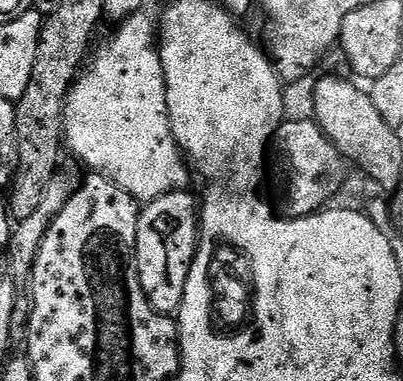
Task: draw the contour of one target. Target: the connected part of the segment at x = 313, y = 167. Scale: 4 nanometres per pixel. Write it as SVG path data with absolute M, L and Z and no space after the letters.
M313 118L294 119L283 122L277 136L278 151L286 162L286 171L290 174L290 188L286 191L287 216L302 219L306 215L315 215L334 199L334 194L346 183L348 161L336 149L336 145L322 132Z

